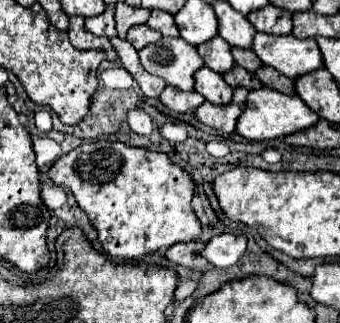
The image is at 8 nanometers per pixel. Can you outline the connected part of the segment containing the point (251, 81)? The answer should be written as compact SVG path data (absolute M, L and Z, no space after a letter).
M234 64L232 70L224 72L224 80L226 80L232 88L242 86L242 88L246 88L246 90L256 90L256 88L262 86L262 82L258 80L258 76L256 76L254 72L250 72L250 70L246 70L246 68L240 68L238 64Z

